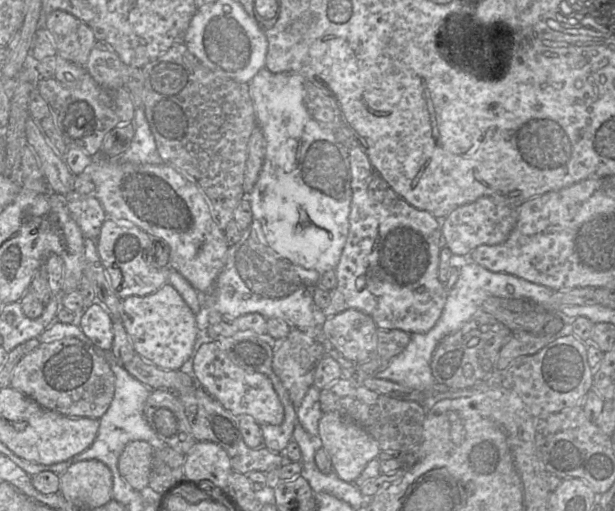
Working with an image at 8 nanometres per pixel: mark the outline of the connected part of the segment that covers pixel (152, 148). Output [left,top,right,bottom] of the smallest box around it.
[107,107,164,165]

